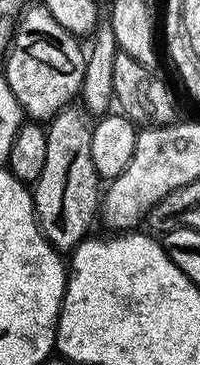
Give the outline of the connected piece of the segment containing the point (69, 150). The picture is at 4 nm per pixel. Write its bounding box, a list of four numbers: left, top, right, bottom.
[33,103,101,251]

